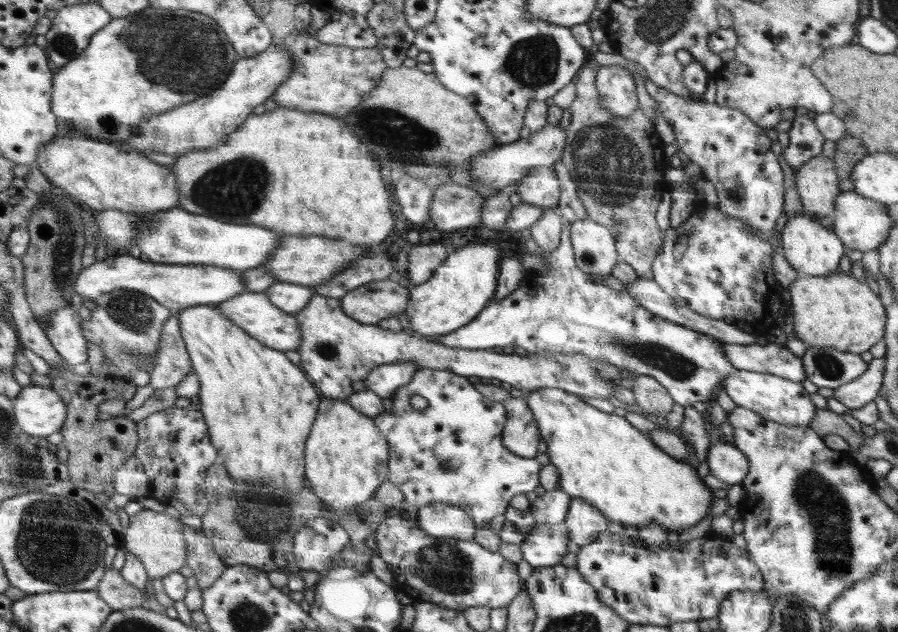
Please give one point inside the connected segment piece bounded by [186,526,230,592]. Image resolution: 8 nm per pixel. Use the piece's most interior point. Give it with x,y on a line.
208,565

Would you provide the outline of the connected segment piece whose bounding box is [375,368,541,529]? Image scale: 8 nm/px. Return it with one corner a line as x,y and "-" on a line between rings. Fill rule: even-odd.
420,368
416,372
415,376
411,378
411,381
404,386
401,386
394,392
393,400
396,402
392,408
390,408
390,414
380,414
375,416
376,427
383,435
383,438
388,440
388,446
390,446
390,462
388,462
388,468
390,468
389,482
395,484
402,492
404,496
404,506
409,510
420,510
426,506
435,504
444,504
460,506
464,509
470,518
475,522
478,529
483,529
491,524
491,521
496,517
505,515
510,508
510,502
514,496
520,496
520,494
527,495
530,490
534,490
538,486
538,472
540,471
540,462
536,458
523,458
522,455
516,455
511,451
508,451
506,447
502,446
502,428
504,428
504,422
506,420
507,410
504,410
504,416
502,416
502,404
499,401
488,400
486,396
482,396
478,390
474,390
474,384
470,386
468,377
460,376
454,371
446,370
432,370
430,368
-
415,395
421,396
428,401
428,405
420,410
416,409
410,404
411,397

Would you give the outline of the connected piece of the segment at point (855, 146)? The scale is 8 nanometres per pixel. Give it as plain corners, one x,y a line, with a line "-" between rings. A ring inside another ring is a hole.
844,135
835,141
835,146
836,151
832,154
832,160
835,164
836,174
842,180
848,179
854,165
869,154
866,144
850,135

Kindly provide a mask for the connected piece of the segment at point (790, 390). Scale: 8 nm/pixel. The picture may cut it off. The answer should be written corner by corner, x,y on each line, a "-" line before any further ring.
737,370
724,381
723,390
741,407
750,409
754,414
783,425
810,426
814,416
814,404
808,392
792,379
780,375

